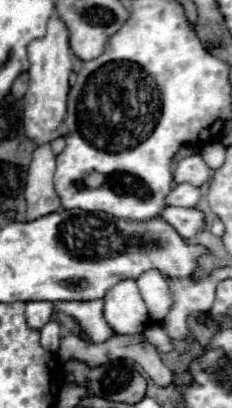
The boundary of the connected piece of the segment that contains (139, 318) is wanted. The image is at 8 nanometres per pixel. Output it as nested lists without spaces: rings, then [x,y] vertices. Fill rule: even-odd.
[[[120,281],[106,293],[104,317],[114,335],[144,333],[148,325],[148,309],[138,293],[136,281]]]

